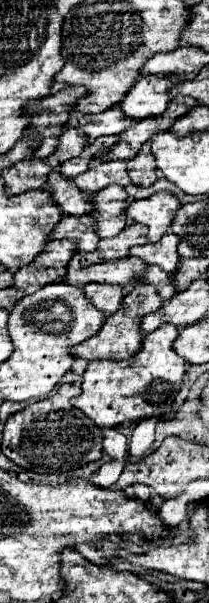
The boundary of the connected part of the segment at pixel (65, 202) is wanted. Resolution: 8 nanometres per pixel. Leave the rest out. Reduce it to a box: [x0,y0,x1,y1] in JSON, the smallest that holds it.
[49,170,93,216]

